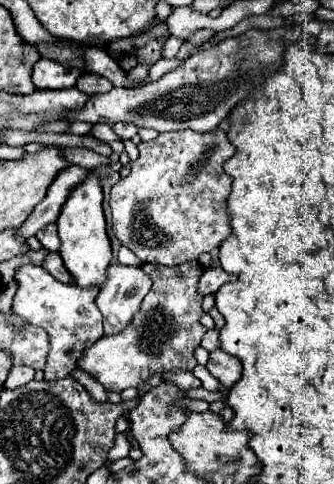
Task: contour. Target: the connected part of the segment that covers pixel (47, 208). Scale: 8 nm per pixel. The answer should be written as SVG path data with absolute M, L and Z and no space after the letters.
M71 165L64 168L64 172L60 170L52 182L52 186L48 188L46 198L34 208L34 212L28 216L28 220L22 224L22 234L24 238L34 236L40 228L44 228L46 224L56 222L60 206L64 204L64 198L68 196L68 190L72 190L72 184L76 184L80 178L84 178L84 174L88 174L86 168Z

